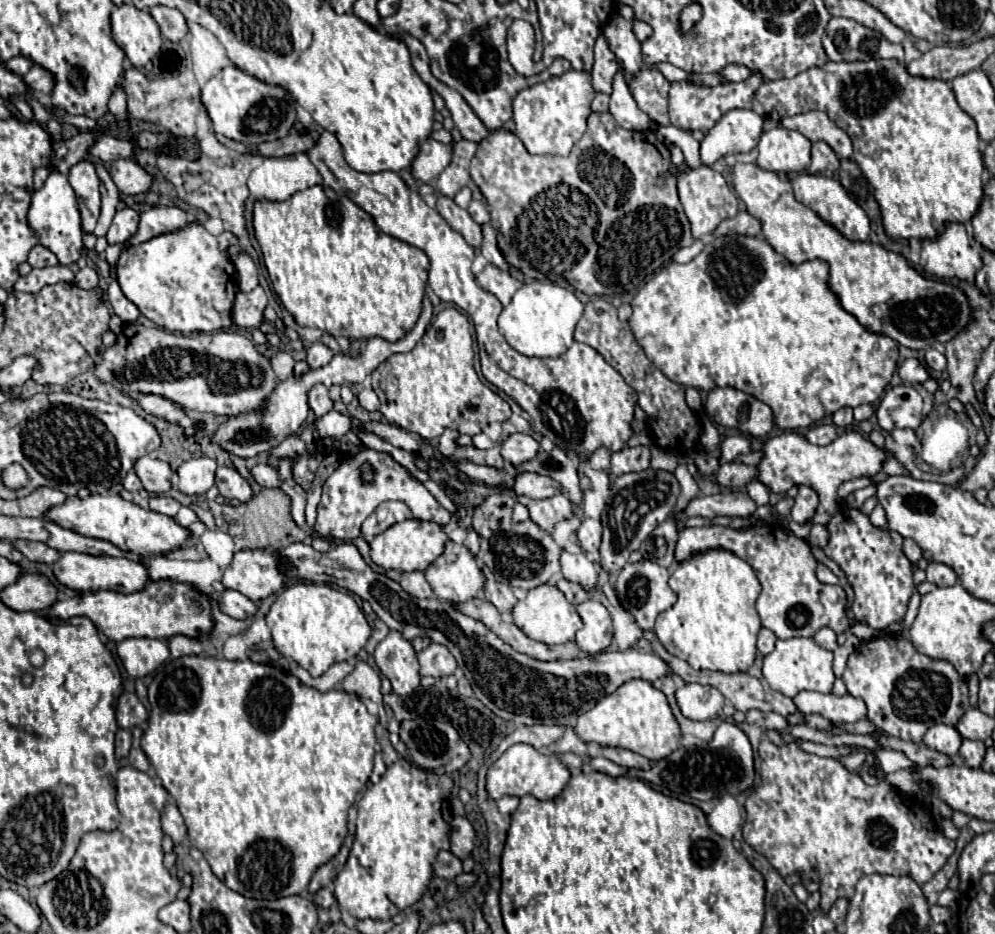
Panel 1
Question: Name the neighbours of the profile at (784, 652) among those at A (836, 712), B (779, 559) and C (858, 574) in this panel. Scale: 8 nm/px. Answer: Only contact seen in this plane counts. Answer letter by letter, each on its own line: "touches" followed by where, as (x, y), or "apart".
A: touches (811, 691)
B: touches (795, 636)
C: apart

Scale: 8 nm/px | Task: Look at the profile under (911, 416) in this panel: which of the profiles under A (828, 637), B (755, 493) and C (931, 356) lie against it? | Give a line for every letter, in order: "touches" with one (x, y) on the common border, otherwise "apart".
A: apart
B: apart
C: apart

